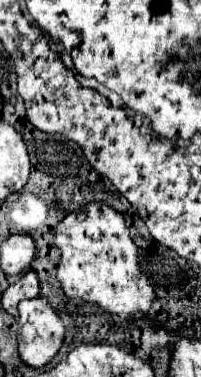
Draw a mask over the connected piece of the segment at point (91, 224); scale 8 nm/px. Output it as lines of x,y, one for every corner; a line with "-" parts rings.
94,202
80,208
78,212
68,214
58,228
60,230
56,236
56,244
62,250
62,258
58,264
58,280
66,296
78,296
82,300
96,302
104,310
128,320
132,320
136,312
148,314
150,304
154,302
154,288
136,264
136,246
128,234
124,216
120,212
106,204

